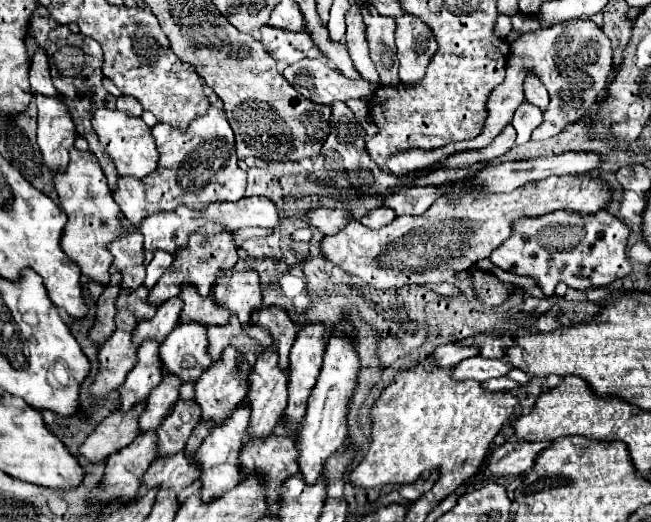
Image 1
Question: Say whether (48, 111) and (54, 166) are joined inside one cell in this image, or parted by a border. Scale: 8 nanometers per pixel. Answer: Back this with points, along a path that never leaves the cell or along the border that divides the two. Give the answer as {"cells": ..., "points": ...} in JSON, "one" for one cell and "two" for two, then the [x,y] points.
{"cells":"one","points":[[46,146],[52,161]]}

